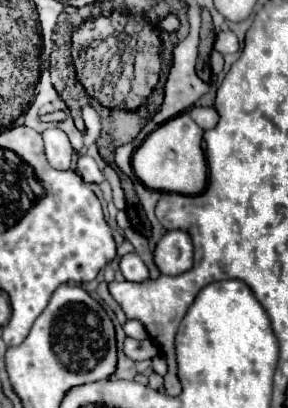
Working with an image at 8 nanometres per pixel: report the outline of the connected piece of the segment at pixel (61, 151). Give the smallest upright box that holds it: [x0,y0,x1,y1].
[43,127,73,169]

